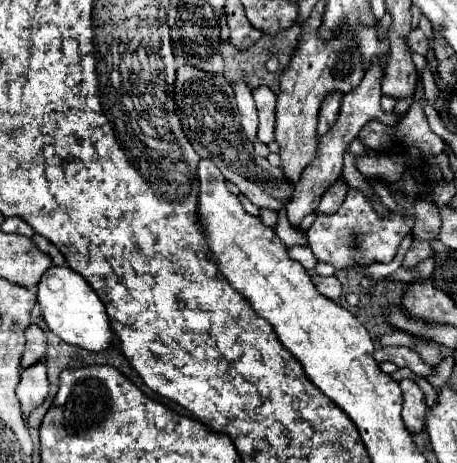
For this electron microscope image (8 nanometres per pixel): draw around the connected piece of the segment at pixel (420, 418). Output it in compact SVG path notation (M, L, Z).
M401 380L399 386L403 390L403 422L407 430L415 434L425 428L425 414L427 414L425 396L415 380Z

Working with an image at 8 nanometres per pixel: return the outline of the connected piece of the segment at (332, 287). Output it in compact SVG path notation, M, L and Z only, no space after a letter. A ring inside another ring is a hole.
M313 274L311 276L315 288L319 294L323 294L325 298L331 298L331 300L337 300L341 296L341 284L335 276L319 276L319 274Z

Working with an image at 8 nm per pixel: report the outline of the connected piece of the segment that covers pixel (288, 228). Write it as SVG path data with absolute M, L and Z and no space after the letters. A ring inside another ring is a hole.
M279 212L279 222L277 222L277 236L281 238L281 242L285 244L285 246L295 246L295 244L303 244L305 242L305 236L301 236L291 224L289 224L289 220L287 220L287 216L285 216L285 212Z

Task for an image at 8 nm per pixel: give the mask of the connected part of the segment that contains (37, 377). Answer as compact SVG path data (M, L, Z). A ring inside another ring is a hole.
M37 364L37 368L25 368L21 372L21 382L17 386L17 396L21 400L21 414L27 420L29 414L39 408L49 394L49 382L45 364Z

